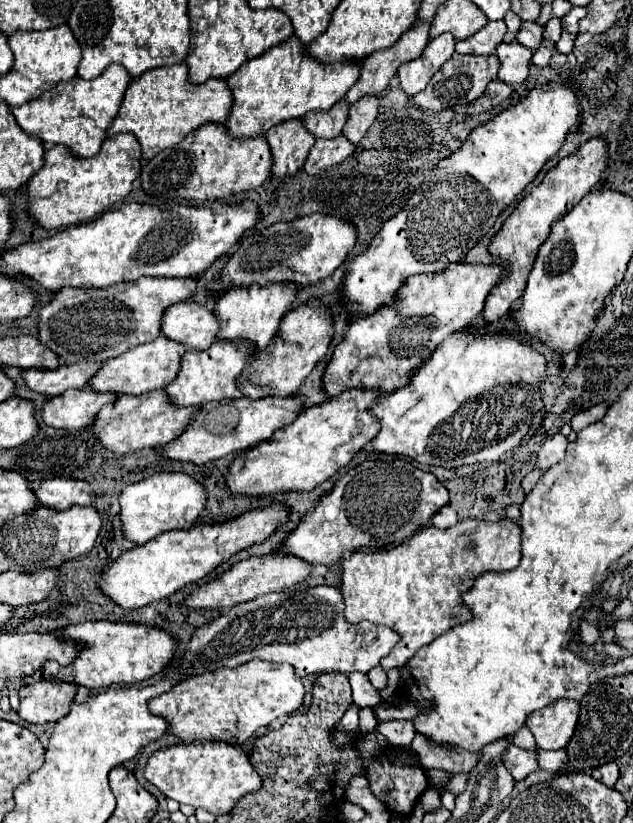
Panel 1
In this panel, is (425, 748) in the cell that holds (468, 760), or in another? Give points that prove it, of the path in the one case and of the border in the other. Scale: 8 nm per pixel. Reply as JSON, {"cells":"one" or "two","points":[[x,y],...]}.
{"cells":"one","points":[[462,756]]}

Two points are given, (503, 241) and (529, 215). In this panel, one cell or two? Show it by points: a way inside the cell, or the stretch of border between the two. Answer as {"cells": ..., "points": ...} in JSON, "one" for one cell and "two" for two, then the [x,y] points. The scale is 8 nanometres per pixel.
{"cells":"one","points":[[516,237]]}

